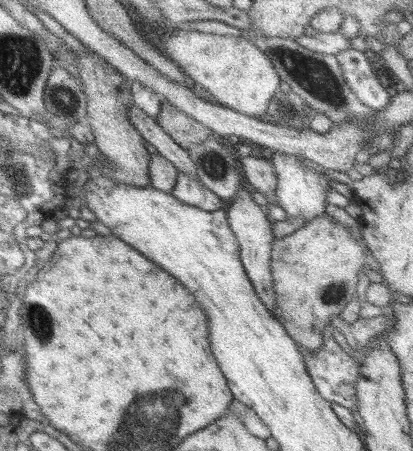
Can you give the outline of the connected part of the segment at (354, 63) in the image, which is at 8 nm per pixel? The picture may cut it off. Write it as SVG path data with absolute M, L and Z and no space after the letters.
M348 49L335 56L346 84L364 106L378 111L388 107L391 96L372 71L364 52Z

